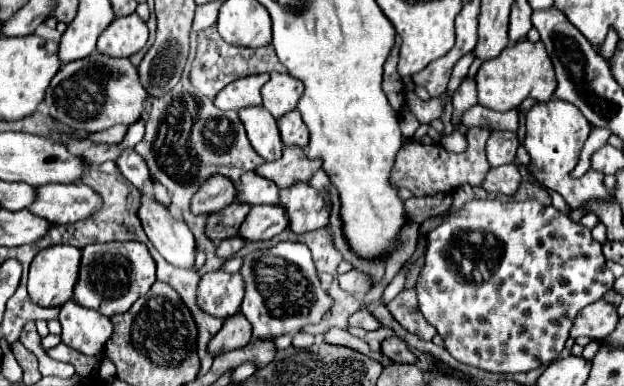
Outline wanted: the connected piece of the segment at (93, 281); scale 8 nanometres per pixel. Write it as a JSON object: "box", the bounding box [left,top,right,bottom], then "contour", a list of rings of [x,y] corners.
{"box":[73,242,155,316],"contour":[[[109,242],[89,244],[83,248],[79,280],[73,300],[85,308],[93,308],[103,316],[127,312],[133,302],[143,296],[155,282],[155,260],[141,242]]]}

